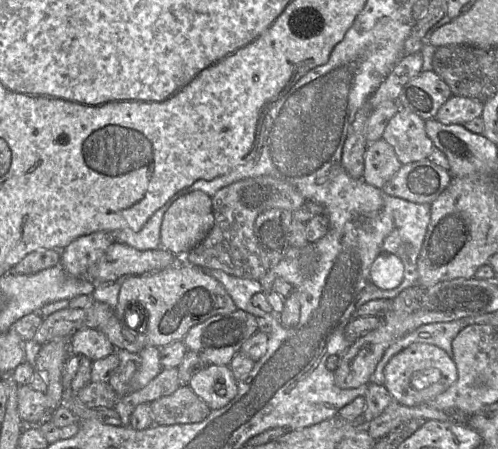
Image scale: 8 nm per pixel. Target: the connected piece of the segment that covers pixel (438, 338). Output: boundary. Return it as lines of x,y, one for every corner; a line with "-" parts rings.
462,318
451,322
426,324
404,335
384,353
371,377
371,382
383,385
384,368
389,360
414,343
427,343
444,350
452,359
452,341
463,328
474,322
474,318

